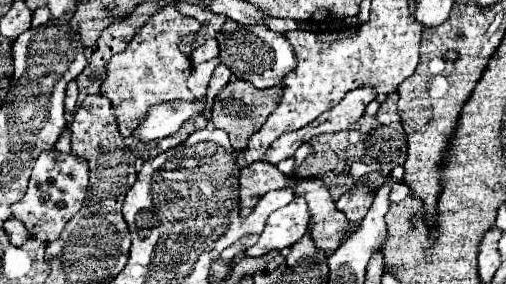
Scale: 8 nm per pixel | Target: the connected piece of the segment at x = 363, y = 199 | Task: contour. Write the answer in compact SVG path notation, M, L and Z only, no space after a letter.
M368 185L364 187L356 187L356 189L350 189L348 193L344 193L338 201L336 201L336 209L346 213L350 222L361 222L372 201L374 199L374 191L368 189Z

